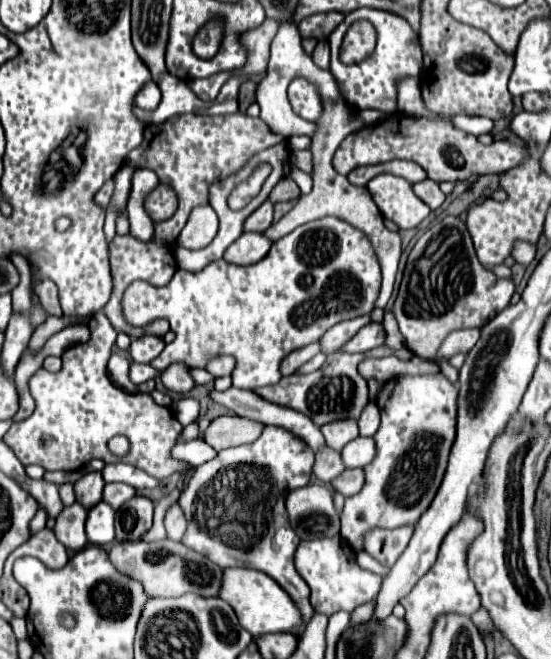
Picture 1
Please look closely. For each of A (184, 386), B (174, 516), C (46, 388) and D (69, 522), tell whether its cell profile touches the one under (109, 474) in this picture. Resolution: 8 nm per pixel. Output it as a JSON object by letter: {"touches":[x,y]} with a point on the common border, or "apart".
{"A":"apart","B":"apart","C":{"touches":[138,469]},"D":"apart"}

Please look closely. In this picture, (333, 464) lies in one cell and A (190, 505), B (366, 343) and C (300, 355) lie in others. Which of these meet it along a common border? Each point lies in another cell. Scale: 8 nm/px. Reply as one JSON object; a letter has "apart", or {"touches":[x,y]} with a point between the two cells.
{"A":{"touches":[312,466]},"B":"apart","C":"apart"}

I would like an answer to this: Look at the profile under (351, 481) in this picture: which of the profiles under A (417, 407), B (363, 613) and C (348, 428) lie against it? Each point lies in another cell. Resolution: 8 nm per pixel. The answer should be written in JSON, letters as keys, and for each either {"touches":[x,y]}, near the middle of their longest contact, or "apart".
{"A":{"touches":[362,485]},"B":"apart","C":"apart"}

